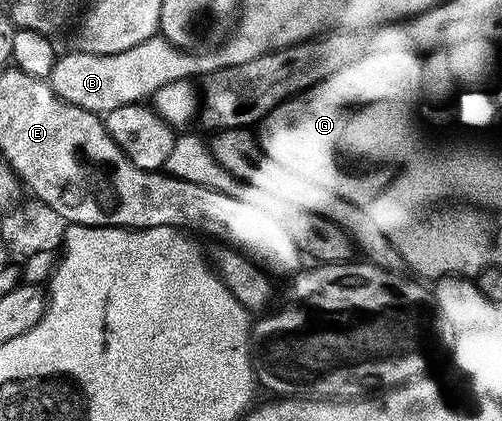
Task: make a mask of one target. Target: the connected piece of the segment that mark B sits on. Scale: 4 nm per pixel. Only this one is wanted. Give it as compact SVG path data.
M158 34L149 40L139 42L139 46L131 46L131 50L123 50L119 54L95 54L74 50L58 55L53 72L48 76L55 94L68 104L79 106L88 112L104 114L124 104L145 102L158 92L167 82L188 80L198 73L210 71L211 64L205 56L193 57L192 51L176 48L170 40Z

